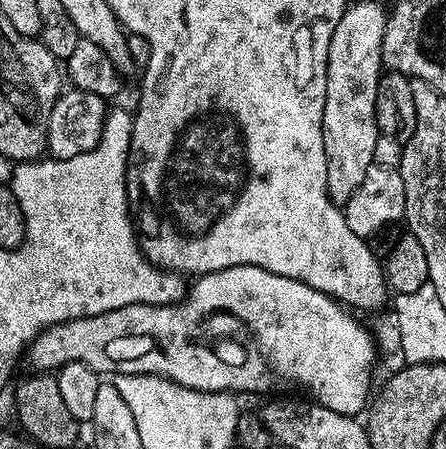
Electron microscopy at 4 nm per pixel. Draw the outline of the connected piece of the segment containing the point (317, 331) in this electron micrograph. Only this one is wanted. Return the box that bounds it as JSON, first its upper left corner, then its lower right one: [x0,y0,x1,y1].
[24,265,374,415]

